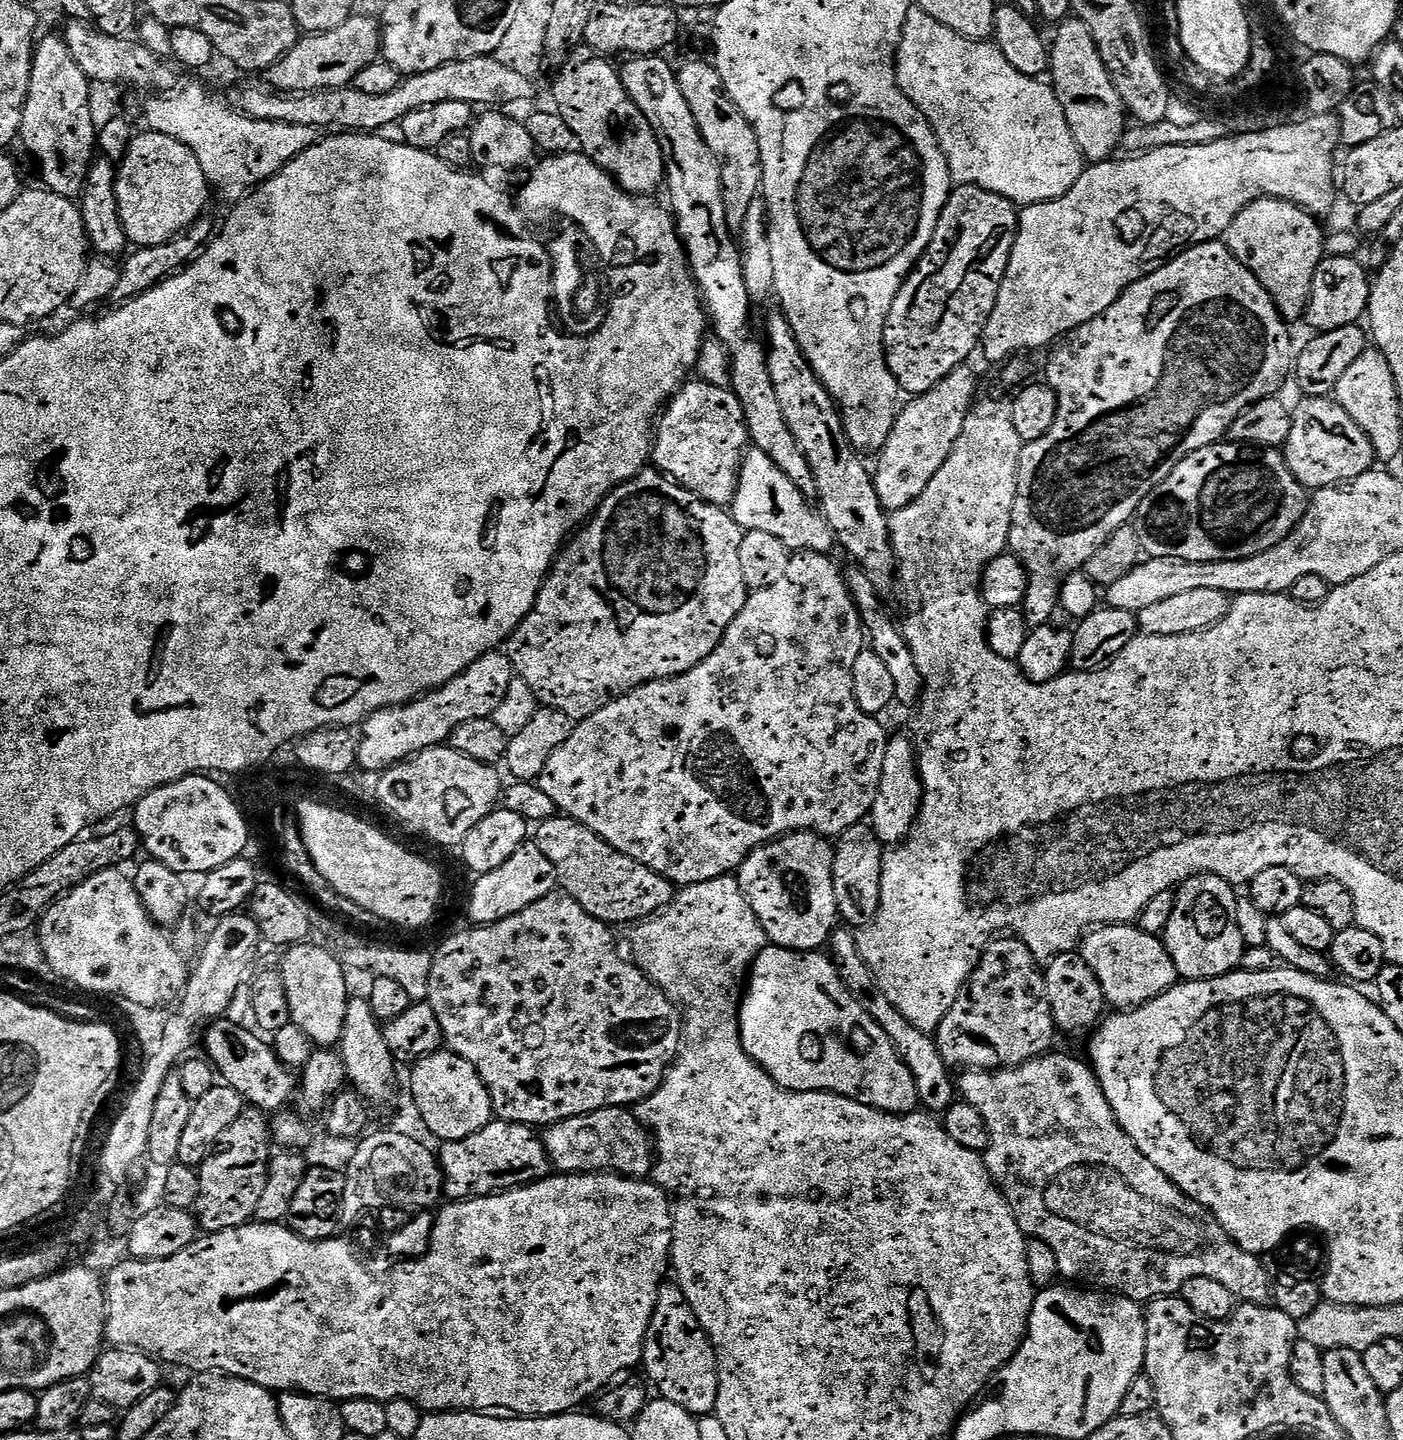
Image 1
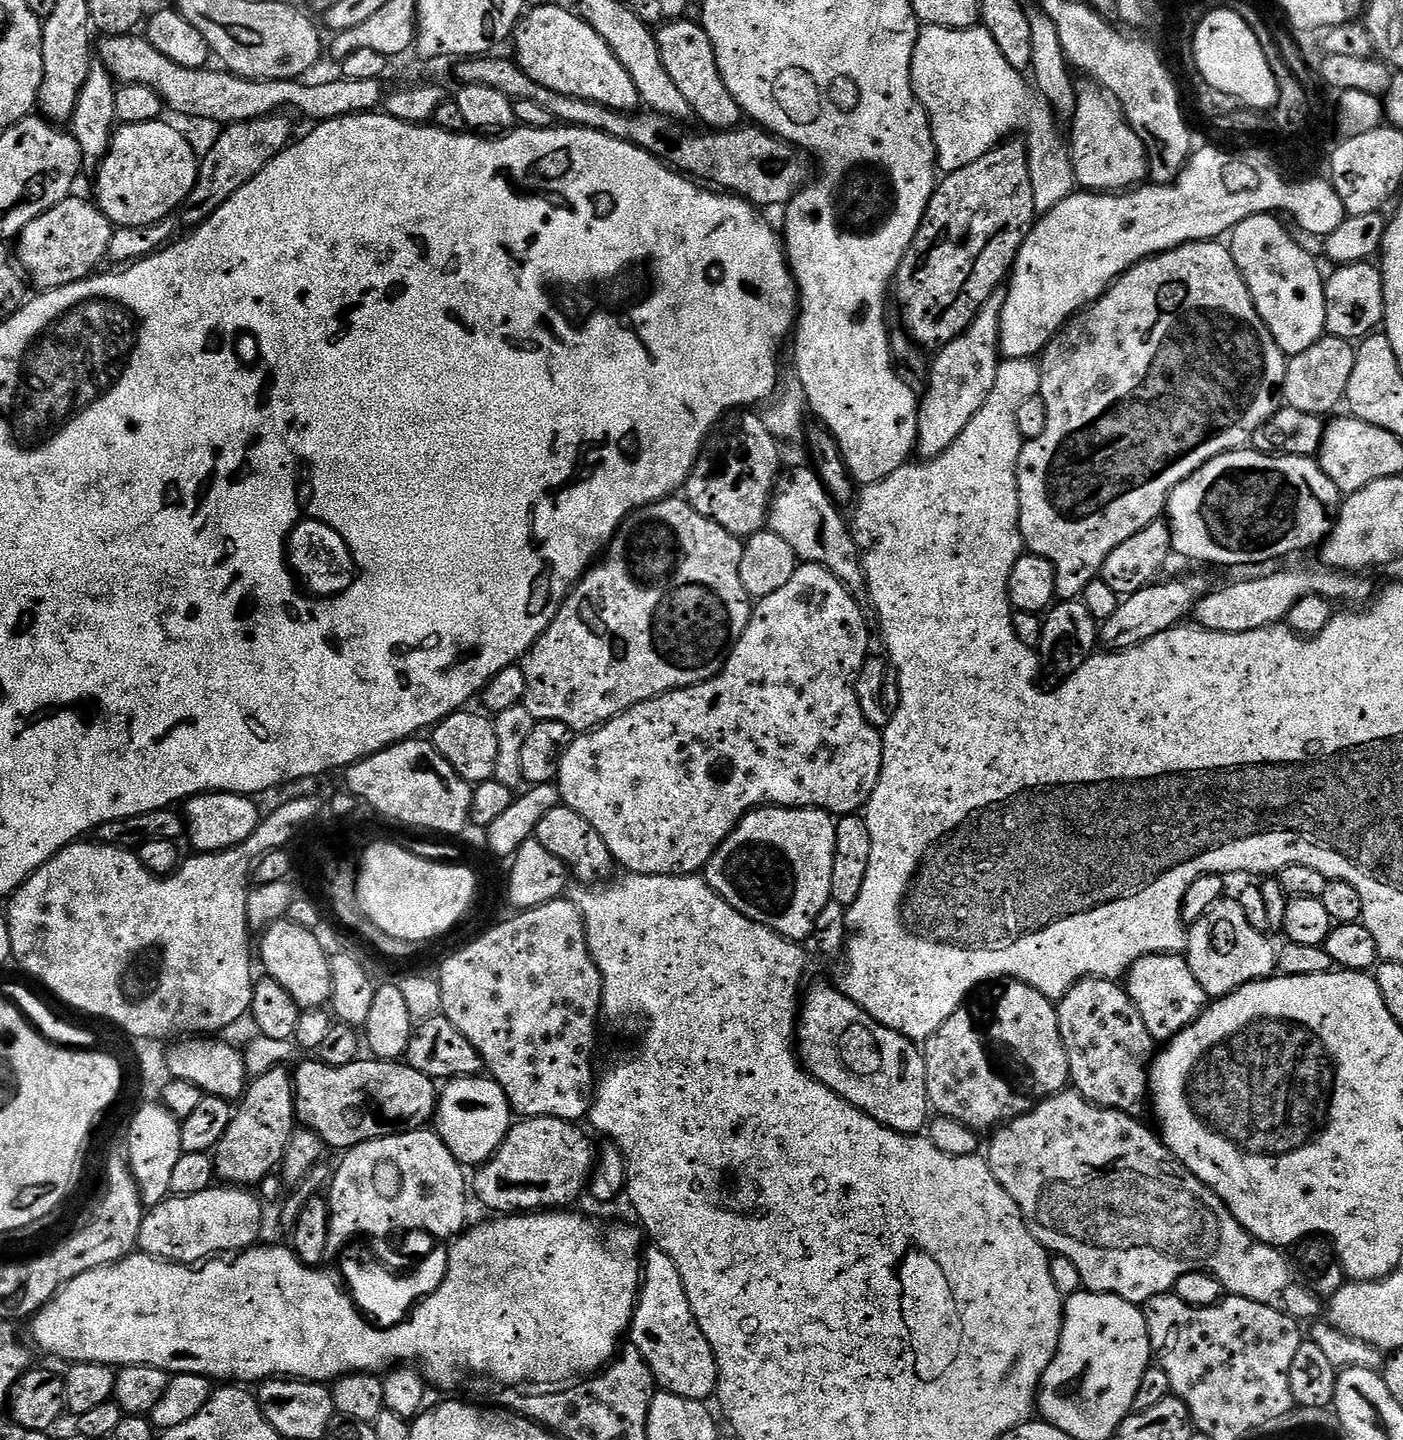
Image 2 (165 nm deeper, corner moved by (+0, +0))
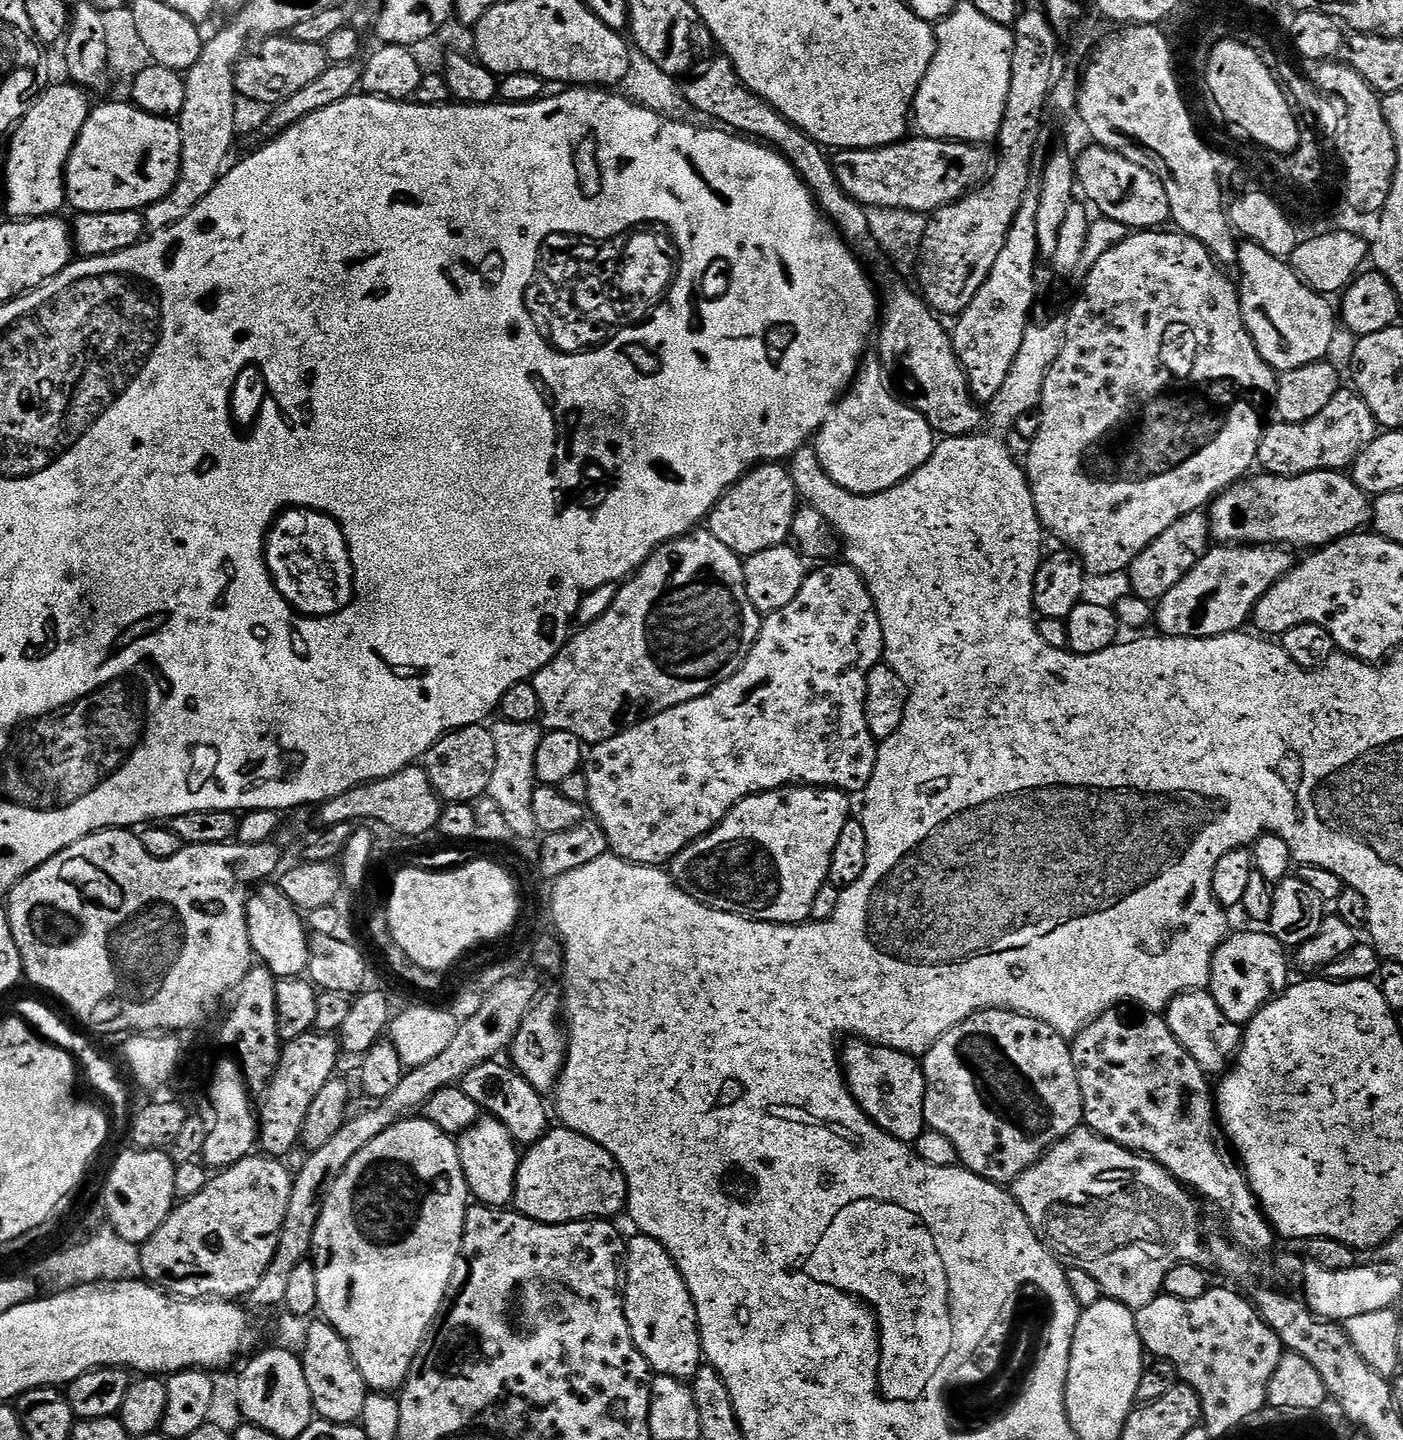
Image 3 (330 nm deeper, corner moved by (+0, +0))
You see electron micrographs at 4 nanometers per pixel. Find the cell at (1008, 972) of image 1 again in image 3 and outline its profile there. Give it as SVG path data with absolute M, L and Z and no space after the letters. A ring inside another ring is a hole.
M981 1008L970 1018L966 1018L958 1026L954 1026L934 1046L923 1053L922 1063L924 1077L928 1083L928 1093L924 1103L924 1122L931 1131L946 1134L954 1142L954 1148L960 1155L960 1164L969 1168L974 1174L986 1178L990 1182L1001 1186L1011 1185L1023 1172L1030 1170L1044 1157L1045 1152L1064 1140L1075 1128L1084 1124L1084 1099L1082 1086L1078 1086L1078 1070L1074 1066L1071 1043L1062 1034L1058 1034L1054 1026L1044 1020L1028 1016L1024 1012L1014 1012L1011 1008Z

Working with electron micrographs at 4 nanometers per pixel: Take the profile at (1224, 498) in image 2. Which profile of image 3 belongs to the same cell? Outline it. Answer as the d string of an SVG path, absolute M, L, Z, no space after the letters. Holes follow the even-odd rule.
M1343 471L1311 472L1310 474L1302 474L1301 476L1259 475L1260 476L1253 475L1251 478L1245 478L1233 484L1231 488L1224 489L1219 496L1213 499L1210 505L1210 536L1213 541L1219 542L1221 545L1247 544L1249 546L1293 546L1292 544L1297 544L1300 548L1308 548L1304 550L1315 550L1323 548L1326 544L1332 544L1336 540L1341 540L1343 536L1353 535L1361 531L1361 529L1369 523L1372 514L1370 497L1367 496L1354 481L1352 481L1351 475L1345 474Z

